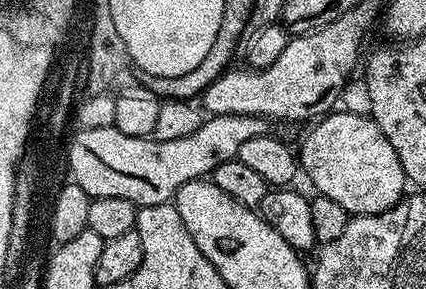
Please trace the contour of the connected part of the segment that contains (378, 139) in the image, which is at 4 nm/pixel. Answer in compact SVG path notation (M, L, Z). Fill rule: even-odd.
M334 113L319 117L313 123L315 126L303 136L302 147L297 147L296 150L301 173L310 177L310 182L319 195L340 204L350 216L379 214L401 202L408 190L408 179L400 164L400 156L396 156L396 148L388 144L388 136L384 136L373 118L367 115Z

